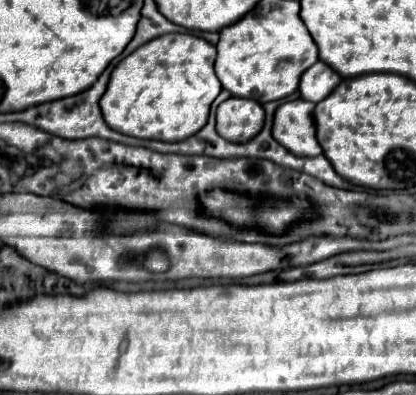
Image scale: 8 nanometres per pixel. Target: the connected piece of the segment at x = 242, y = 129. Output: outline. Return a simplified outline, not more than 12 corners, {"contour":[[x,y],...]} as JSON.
{"contour":[[229,97],[217,107],[217,133],[253,139],[265,121],[261,103]]}

